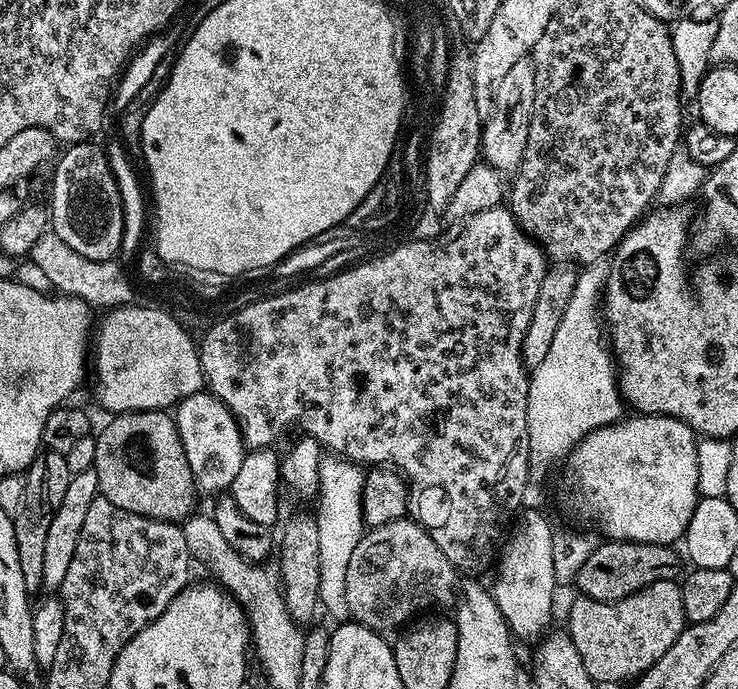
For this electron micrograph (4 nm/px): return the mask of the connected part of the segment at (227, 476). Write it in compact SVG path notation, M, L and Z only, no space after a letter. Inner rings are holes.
M207 390L187 396L182 401L182 408L188 411L188 416L175 417L178 434L182 438L192 435L200 439L196 444L200 452L186 451L188 471L192 474L195 487L200 490L205 488L208 492L216 492L215 494L223 493L230 488L232 479L237 474L238 468L242 466L245 455L246 445L240 435L240 425L232 417L232 411Z

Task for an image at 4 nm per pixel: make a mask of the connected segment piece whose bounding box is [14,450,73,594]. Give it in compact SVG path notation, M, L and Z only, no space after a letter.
M37 452L32 464L24 476L25 494L20 512L14 517L14 538L18 546L18 566L22 566L22 582L29 594L41 591L43 560L46 551L46 538L50 531L50 522L54 522L54 514L58 514L58 506L62 506L66 486L70 484L73 472L66 466L63 452Z

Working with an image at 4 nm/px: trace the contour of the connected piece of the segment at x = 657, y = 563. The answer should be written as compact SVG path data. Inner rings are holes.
M627 540L603 541L581 561L575 571L577 591L596 601L621 600L656 581L676 580L682 562L676 548L665 544L634 543Z

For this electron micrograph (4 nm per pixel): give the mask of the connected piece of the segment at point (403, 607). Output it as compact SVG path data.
M411 518L386 522L386 526L378 526L365 531L360 537L358 546L354 546L354 554L350 558L350 566L346 570L346 602L349 617L357 624L365 624L375 632L388 634L391 628L407 622L411 616L424 612L427 608L451 609L458 600L457 569L438 550L438 542L430 535L427 528Z

